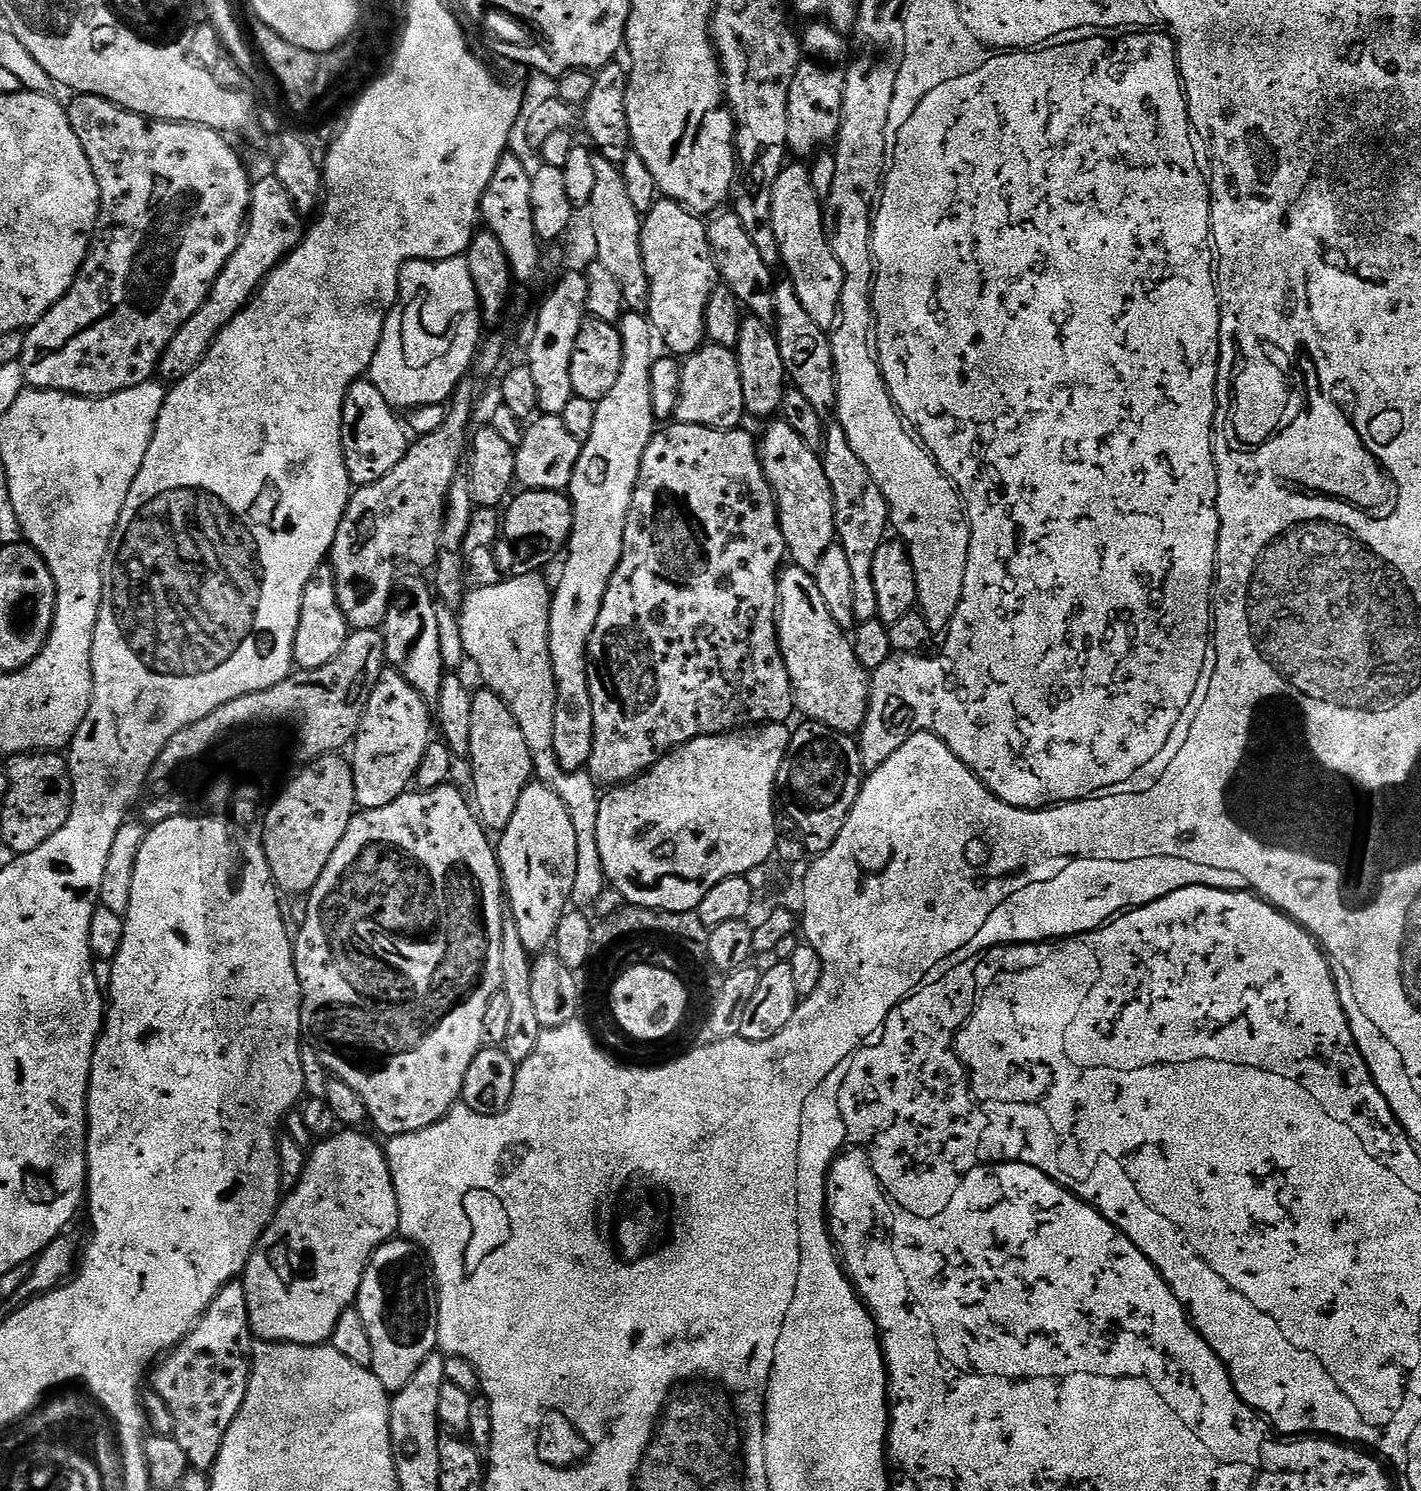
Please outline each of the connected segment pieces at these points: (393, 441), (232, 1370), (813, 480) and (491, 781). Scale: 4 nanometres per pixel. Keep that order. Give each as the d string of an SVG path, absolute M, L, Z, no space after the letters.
M361 378L350 386L344 399L342 438L346 470L353 485L378 482L378 478L386 478L386 474L390 474L390 470L402 462L408 452L410 436L401 418L399 420L396 416L399 416L397 409L389 406L386 398L378 394L378 386L374 386L371 380Z
M237 1278L222 1286L200 1321L151 1369L151 1391L166 1402L166 1410L174 1418L172 1436L186 1454L189 1469L208 1474L216 1465L224 1436L246 1398L253 1344L246 1290L243 1279Z
M776 418L759 441L760 464L772 483L776 495L776 508L780 511L780 529L788 547L791 563L797 568L815 573L822 554L837 543L836 511L830 478L826 476L823 459L817 449L804 441L783 418Z
M483 691L473 695L474 710L470 714L470 754L467 759L472 763L471 795L481 824L485 829L499 834L504 831L510 818L514 818L522 790L533 783L534 769L526 738L522 738L522 730L518 722L514 722L514 714L510 714L506 702L497 692Z

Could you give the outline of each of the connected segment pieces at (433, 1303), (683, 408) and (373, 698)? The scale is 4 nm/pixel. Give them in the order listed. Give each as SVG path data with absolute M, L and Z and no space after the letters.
M403 1238L387 1240L372 1255L366 1266L354 1307L362 1314L362 1322L366 1322L366 1334L370 1334L370 1346L374 1349L374 1362L370 1372L375 1383L379 1387L381 1384L388 1394L400 1392L402 1386L406 1386L406 1382L414 1378L418 1366L422 1366L422 1362L426 1362L428 1355L437 1351L438 1348L436 1277L432 1275L432 1266L423 1248Z
M708 342L683 361L675 419L681 424L716 428L719 432L743 425L746 413L742 398L742 374L733 349Z
M397 670L383 672L370 694L366 714L350 745L354 794L361 809L390 806L390 802L409 791L416 779L418 762L422 762L422 754L426 754L426 746L433 732L429 701L418 694L403 673Z

